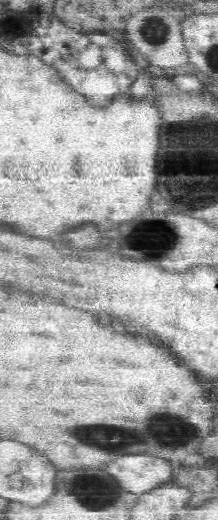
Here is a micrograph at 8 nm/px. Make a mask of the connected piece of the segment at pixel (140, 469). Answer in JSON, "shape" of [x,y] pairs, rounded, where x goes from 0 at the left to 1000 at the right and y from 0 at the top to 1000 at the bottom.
{"shape":[[[564,875],[491,894],[491,910],[573,946],[661,950],[780,925],[789,894],[739,879]]]}

